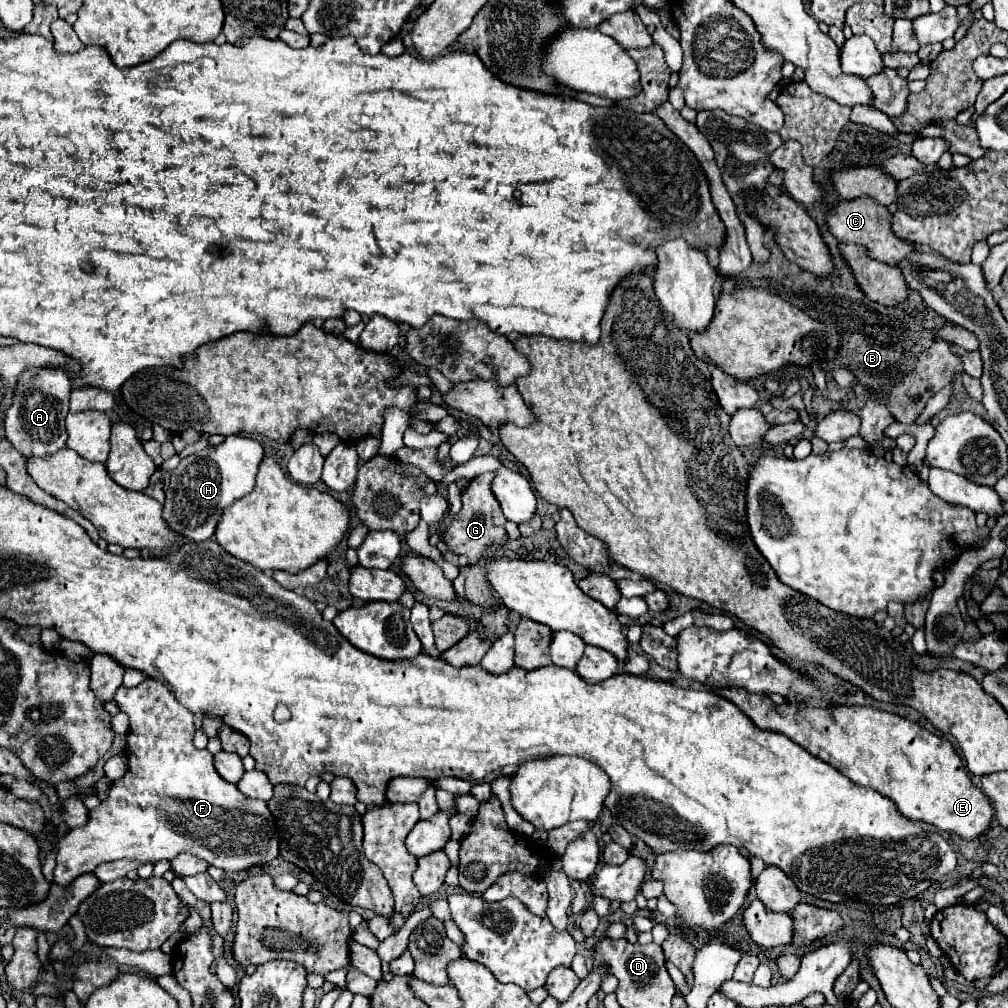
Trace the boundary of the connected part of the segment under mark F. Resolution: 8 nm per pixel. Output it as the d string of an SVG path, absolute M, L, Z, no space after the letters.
M144 681L136 687L120 687L114 695L120 711L130 715L128 729L128 771L122 779L114 781L108 799L90 811L90 821L84 827L72 829L58 843L56 859L56 885L68 887L76 877L90 873L96 865L116 859L136 859L136 861L160 861L174 859L180 853L192 853L224 871L248 871L256 865L272 863L278 853L278 833L274 829L274 817L266 801L256 801L244 797L236 785L224 781L214 769L214 755L208 749L194 747L196 715L184 709L168 693L168 687L160 681Z

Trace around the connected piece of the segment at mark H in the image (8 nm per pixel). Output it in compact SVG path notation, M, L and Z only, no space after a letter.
M228 435L224 443L182 459L170 475L170 487L164 501L164 519L170 529L190 541L212 539L220 513L224 513L232 501L238 501L254 489L260 459L264 459L264 447L256 439L242 435Z

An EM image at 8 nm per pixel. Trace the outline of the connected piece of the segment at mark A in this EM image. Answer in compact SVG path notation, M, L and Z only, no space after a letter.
M44 369L40 373L24 373L18 383L18 393L12 401L12 407L6 411L4 427L6 427L6 437L12 441L14 449L26 457L48 457L52 453L58 453L60 449L66 447L66 425L64 419L68 415L68 405L70 405L70 393L72 393L72 383L68 375L62 369Z

